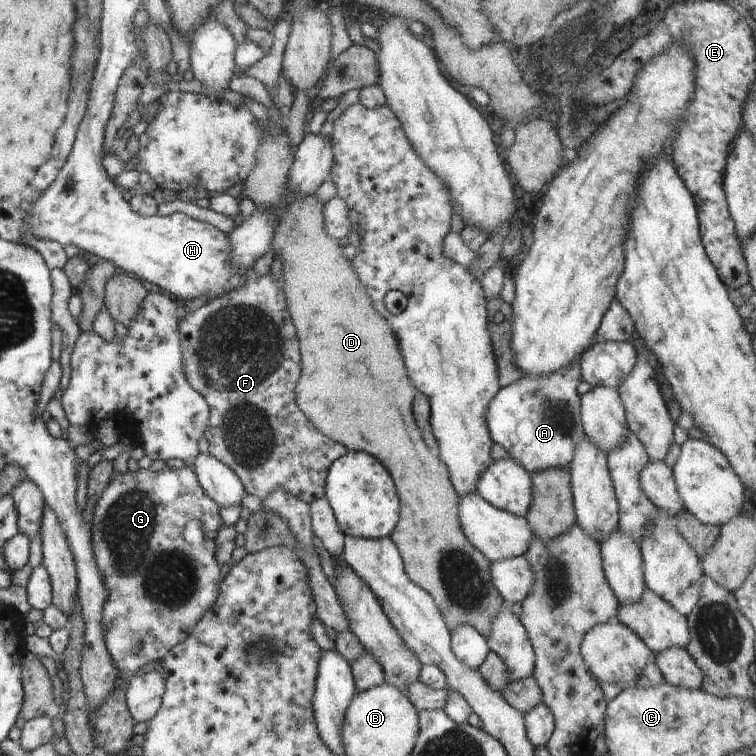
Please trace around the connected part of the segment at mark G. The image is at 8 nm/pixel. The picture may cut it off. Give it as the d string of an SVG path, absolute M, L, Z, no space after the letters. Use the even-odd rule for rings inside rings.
M192 466L162 470L124 472L111 479L96 502L90 524L93 552L102 576L107 598L103 605L104 641L119 673L126 677L151 662L162 661L174 646L190 635L194 626L218 599L222 579L215 551L216 538L223 520L219 507L200 487ZM198 520L202 524L202 540L188 542L186 526Z

